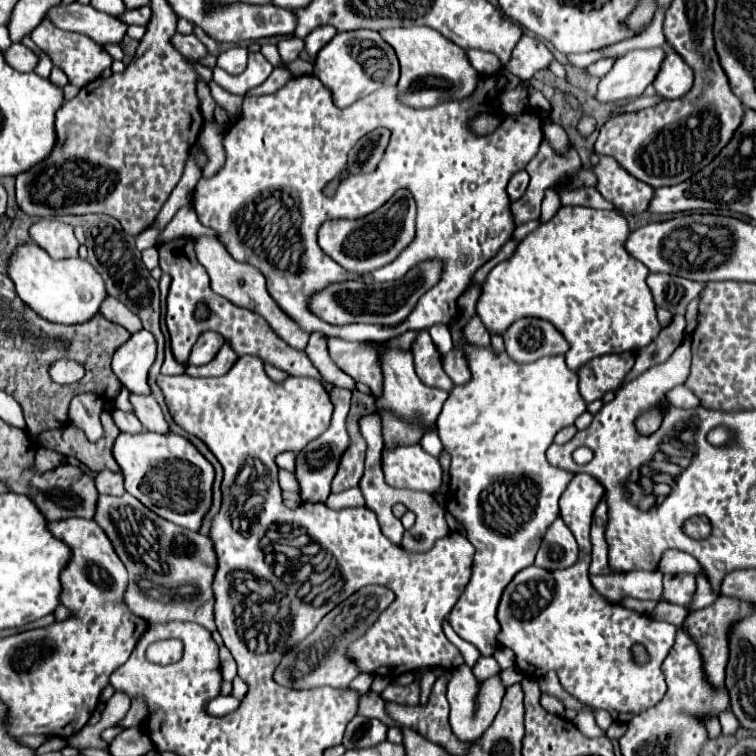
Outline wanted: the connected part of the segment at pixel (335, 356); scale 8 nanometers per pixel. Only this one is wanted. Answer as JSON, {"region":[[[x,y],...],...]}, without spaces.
{"region":[[[329,339],[329,355],[333,363],[351,375],[355,381],[371,387],[375,399],[383,393],[383,375],[377,363],[377,351],[365,343],[351,343],[343,339]]]}

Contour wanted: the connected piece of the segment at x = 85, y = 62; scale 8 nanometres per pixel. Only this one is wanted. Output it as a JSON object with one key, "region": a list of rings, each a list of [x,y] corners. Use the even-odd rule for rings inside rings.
{"region":[[[43,19],[31,33],[31,39],[35,41],[35,45],[49,55],[49,59],[53,61],[53,65],[61,67],[67,77],[69,77],[69,83],[75,85],[75,87],[85,87],[87,83],[95,81],[103,69],[111,67],[113,59],[107,51],[103,51],[103,47],[99,43],[95,43],[93,39],[81,35],[81,33],[71,33],[71,31],[63,31],[63,29],[57,29],[55,25],[51,25],[51,21]]]}

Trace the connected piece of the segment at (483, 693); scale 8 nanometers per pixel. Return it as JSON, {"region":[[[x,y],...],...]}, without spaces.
{"region":[[[461,665],[453,671],[453,677],[447,684],[446,697],[451,705],[451,713],[449,713],[449,725],[451,731],[457,739],[461,741],[471,741],[475,737],[481,737],[483,731],[491,725],[491,721],[495,719],[499,707],[501,707],[501,699],[505,695],[505,687],[501,683],[499,675],[489,677],[483,683],[477,683],[475,677],[471,677],[471,667]]]}

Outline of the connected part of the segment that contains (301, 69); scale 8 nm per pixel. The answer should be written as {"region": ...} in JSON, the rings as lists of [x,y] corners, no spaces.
{"region":[[[298,58],[288,65],[288,69],[294,76],[312,74],[313,64]]]}

